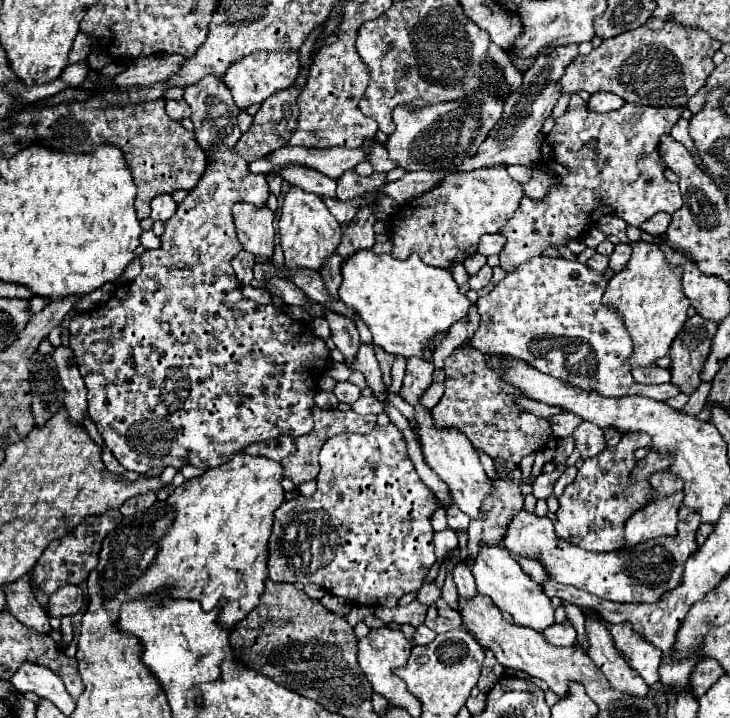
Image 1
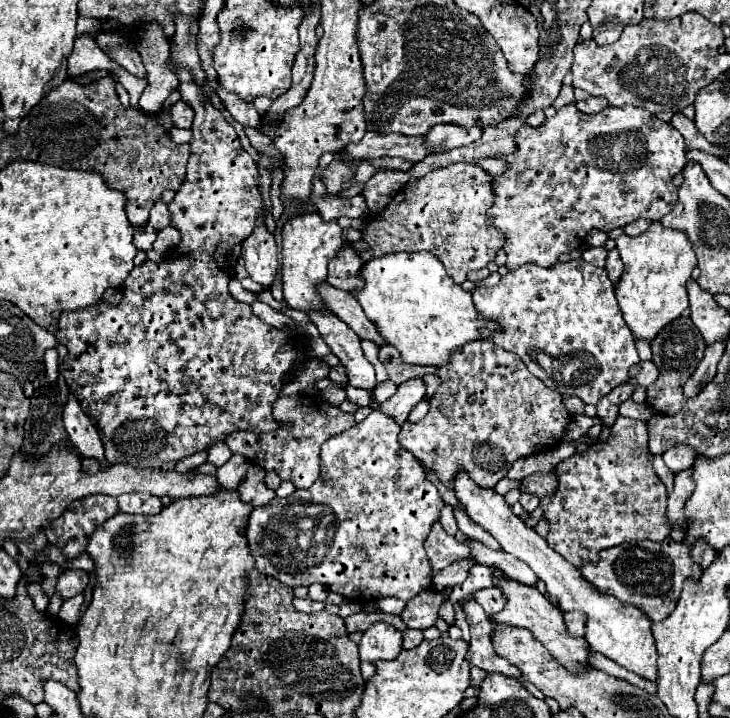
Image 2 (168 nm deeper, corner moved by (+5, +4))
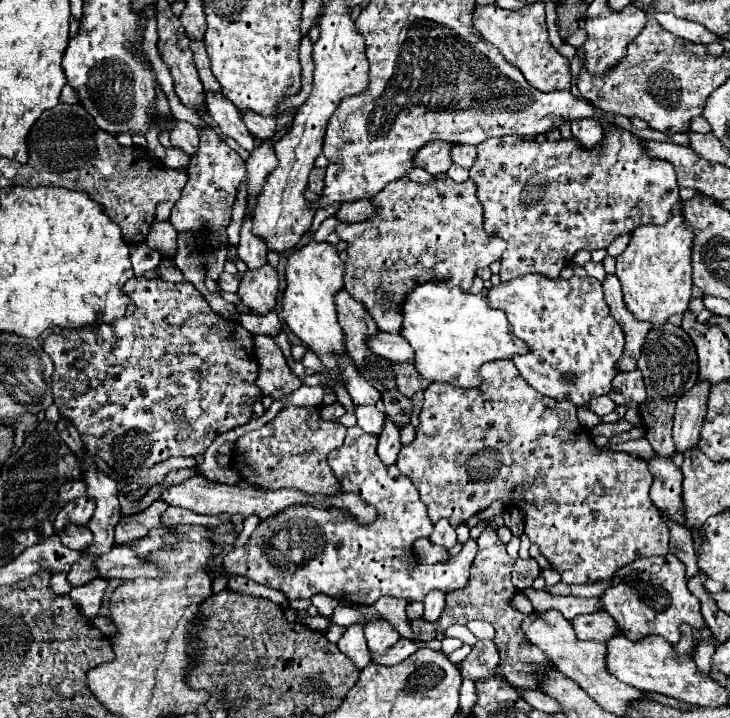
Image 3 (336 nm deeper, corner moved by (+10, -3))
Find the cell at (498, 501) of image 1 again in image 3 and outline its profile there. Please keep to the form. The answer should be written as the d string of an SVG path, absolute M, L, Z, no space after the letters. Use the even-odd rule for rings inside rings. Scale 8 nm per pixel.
M432 590L432 592L428 592L428 596L424 598L424 618L426 620L436 620L440 614L442 614L442 610L444 610L444 592L440 592L440 590Z

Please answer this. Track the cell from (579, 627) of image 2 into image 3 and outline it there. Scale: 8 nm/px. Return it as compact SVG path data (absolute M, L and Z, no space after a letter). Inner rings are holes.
M594 612L594 614L580 614L572 620L572 628L576 638L580 640L594 640L606 642L610 636L620 632L614 618L608 612Z

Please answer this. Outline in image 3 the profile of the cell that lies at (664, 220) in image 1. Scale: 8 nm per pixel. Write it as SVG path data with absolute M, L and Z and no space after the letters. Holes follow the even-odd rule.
M624 234L624 236L618 236L610 246L608 246L608 254L610 256L620 256L622 252L624 252L624 248L628 246L628 242L630 242L630 234Z

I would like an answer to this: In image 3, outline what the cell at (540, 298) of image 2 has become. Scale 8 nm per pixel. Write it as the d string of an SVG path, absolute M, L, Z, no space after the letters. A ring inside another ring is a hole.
M528 274L518 276L510 282L500 282L498 286L492 286L488 290L488 302L492 308L504 310L508 316L508 322L514 330L514 336L524 340L530 348L530 352L512 356L514 366L518 368L520 376L540 394L556 398L556 400L570 400L576 406L588 406L590 400L604 396L610 392L610 384L620 370L616 368L622 352L624 352L624 332L616 324L616 320L608 312L608 304L602 296L602 284L592 278L580 278L572 276L570 280L556 278L548 280L540 274Z

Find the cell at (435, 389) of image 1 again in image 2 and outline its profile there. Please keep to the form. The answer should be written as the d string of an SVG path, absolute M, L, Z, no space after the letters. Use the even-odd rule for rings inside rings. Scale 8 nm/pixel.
M423 399L423 401L419 401L419 403L413 407L413 411L409 413L409 419L407 419L407 421L417 423L417 421L421 421L421 419L427 415L427 411L429 411L429 403Z

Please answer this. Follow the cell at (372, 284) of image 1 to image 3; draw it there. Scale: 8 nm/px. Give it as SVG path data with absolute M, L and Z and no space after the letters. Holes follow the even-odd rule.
M436 278L410 288L402 304L400 336L412 346L414 366L422 378L430 382L448 382L460 388L474 388L480 384L478 368L484 362L528 352L528 346L512 334L504 312L490 308L484 294L448 288L448 284Z

